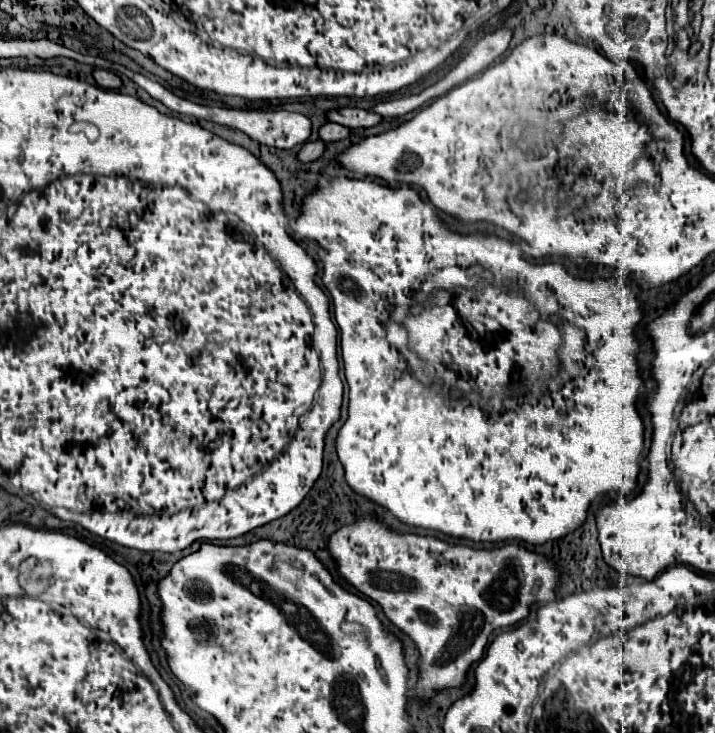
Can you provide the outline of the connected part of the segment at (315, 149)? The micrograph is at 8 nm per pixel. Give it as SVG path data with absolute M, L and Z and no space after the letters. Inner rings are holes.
M314 140L314 142L306 142L302 146L302 150L298 152L298 158L302 162L312 162L312 160L318 160L326 150L326 142L324 140Z

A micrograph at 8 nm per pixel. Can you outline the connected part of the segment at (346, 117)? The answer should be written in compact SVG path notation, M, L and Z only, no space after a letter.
M338 108L328 112L328 120L330 122L338 122L342 126L348 128L370 128L376 126L378 122L382 122L382 116L376 112L368 112L368 110L360 110L360 108Z

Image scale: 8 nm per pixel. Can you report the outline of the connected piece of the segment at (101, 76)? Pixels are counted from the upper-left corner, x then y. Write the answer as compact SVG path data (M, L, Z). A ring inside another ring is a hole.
M94 70L94 78L106 90L120 90L122 88L120 76L114 74L114 72L110 72L110 70Z

